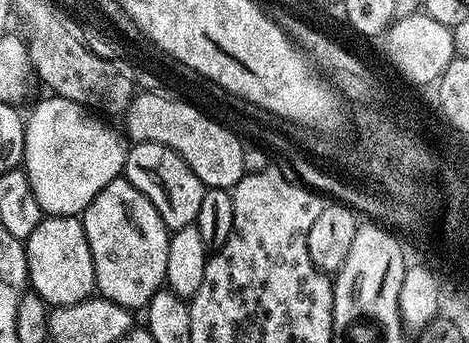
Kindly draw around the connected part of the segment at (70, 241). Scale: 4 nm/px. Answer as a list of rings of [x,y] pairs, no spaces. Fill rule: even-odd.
[[[45,216],[25,239],[27,251],[27,276],[29,286],[40,294],[48,307],[73,306],[88,301],[96,293],[93,256],[89,252],[89,240],[78,217]]]

